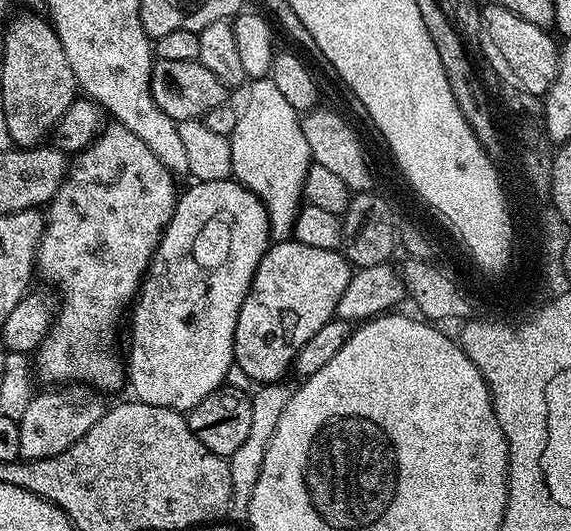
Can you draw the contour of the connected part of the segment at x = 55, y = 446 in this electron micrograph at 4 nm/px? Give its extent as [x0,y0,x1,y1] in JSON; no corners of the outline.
[19,385,107,459]

